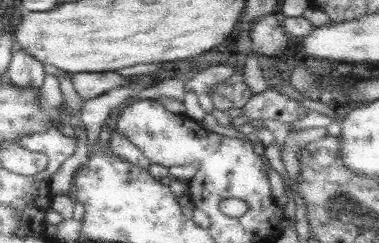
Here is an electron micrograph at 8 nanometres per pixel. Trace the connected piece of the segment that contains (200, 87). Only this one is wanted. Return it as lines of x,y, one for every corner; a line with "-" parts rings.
219,64
219,66
207,65
202,68
192,78
188,79
183,85
183,91
191,91
198,98
199,107
203,110
203,120
201,124
206,129
211,129
217,126
217,120
212,116
213,104
209,100
207,89
216,88
219,82
225,82
229,79
229,74
234,74
233,64

